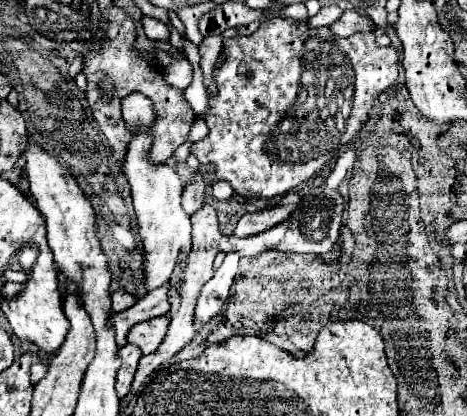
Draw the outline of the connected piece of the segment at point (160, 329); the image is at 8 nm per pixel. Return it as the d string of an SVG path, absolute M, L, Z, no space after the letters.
M170 313L162 315L162 317L154 317L146 323L138 323L128 333L128 343L138 345L144 355L154 353L160 347L160 343L164 341L168 325L170 325Z

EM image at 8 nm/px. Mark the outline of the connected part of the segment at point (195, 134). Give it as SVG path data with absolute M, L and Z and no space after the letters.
M196 119L194 125L192 125L192 129L190 129L188 141L198 141L198 139L206 137L206 133L208 133L208 127L206 127L205 121L203 119Z

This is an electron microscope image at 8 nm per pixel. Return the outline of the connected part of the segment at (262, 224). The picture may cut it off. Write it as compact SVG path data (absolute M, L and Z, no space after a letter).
M286 205L286 207L270 207L270 209L262 209L262 211L254 211L254 213L246 213L240 217L238 225L234 227L236 237L252 237L258 235L274 225L278 225L280 221L286 221L286 217L296 209L298 205Z

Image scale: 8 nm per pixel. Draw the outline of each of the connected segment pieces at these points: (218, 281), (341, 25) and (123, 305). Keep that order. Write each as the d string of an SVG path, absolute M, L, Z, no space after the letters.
M228 253L222 267L214 273L214 277L204 285L202 295L198 297L198 305L194 309L194 321L206 325L212 317L218 315L222 305L228 301L230 285L236 277L240 257L236 253Z
M344 11L342 17L330 25L330 31L338 37L350 37L358 31L372 31L372 29L374 27L370 25L370 21L362 15L358 15L356 11Z
M118 289L118 291L112 295L112 311L114 311L114 313L126 311L126 309L130 309L134 303L136 303L136 297L130 295L130 293L126 293L124 289Z

